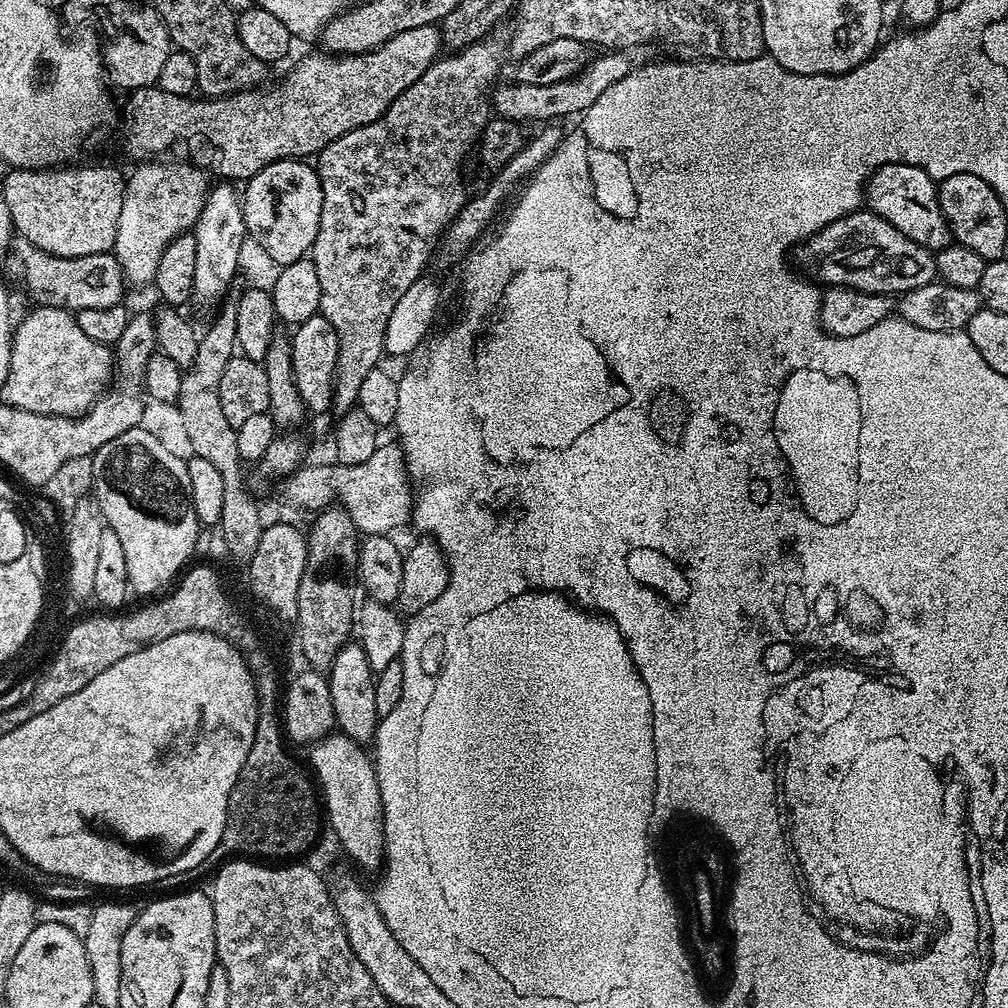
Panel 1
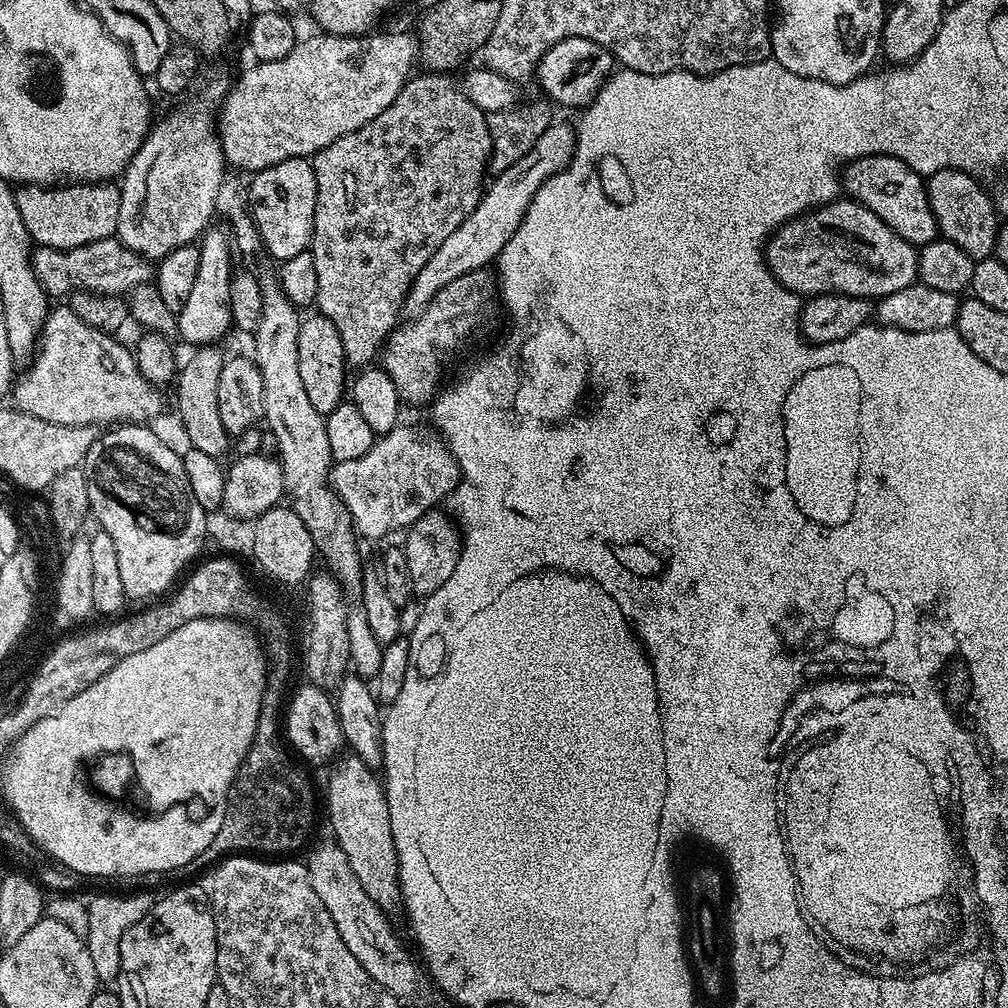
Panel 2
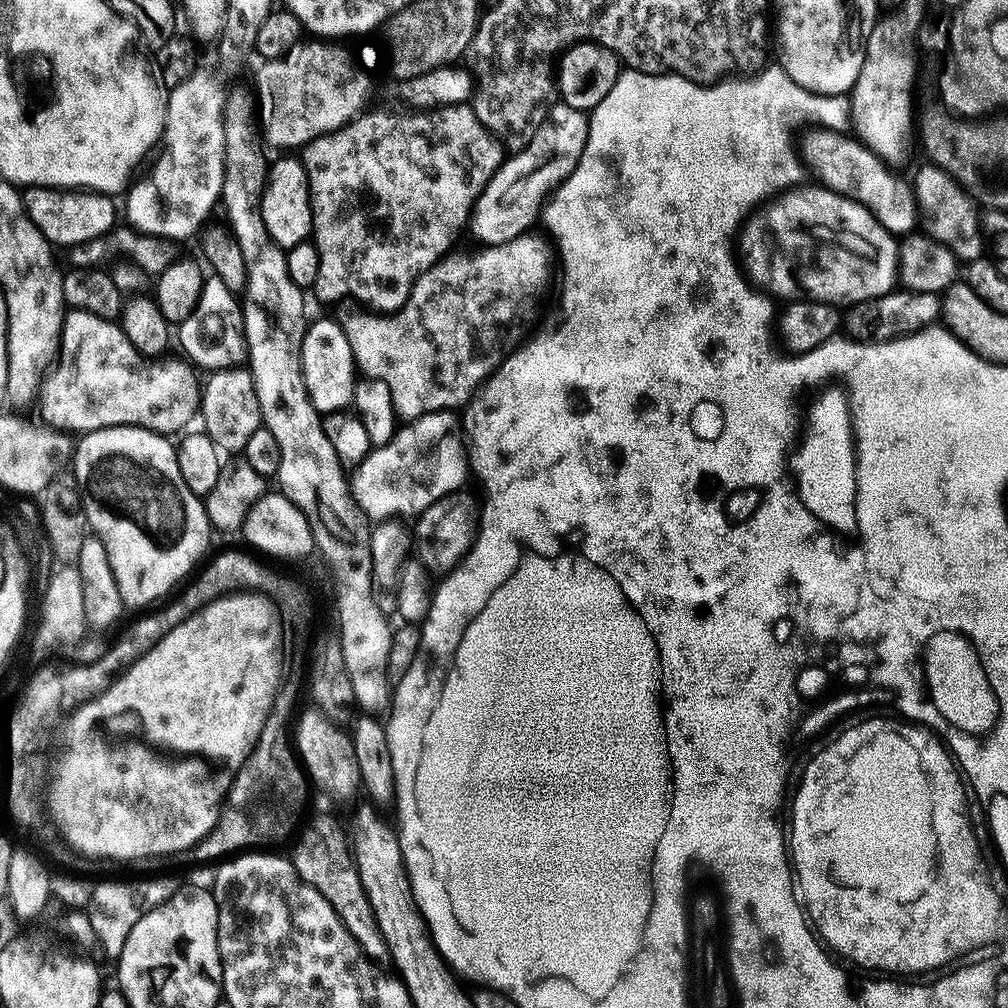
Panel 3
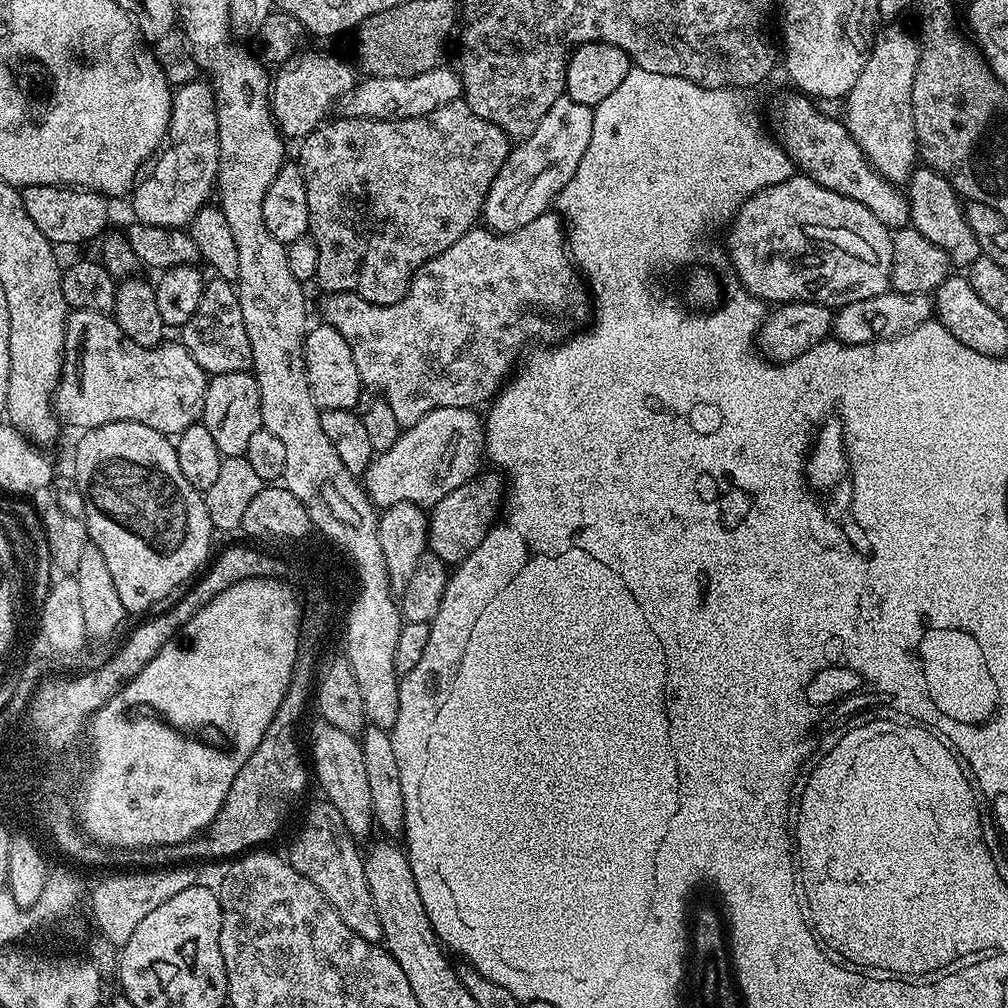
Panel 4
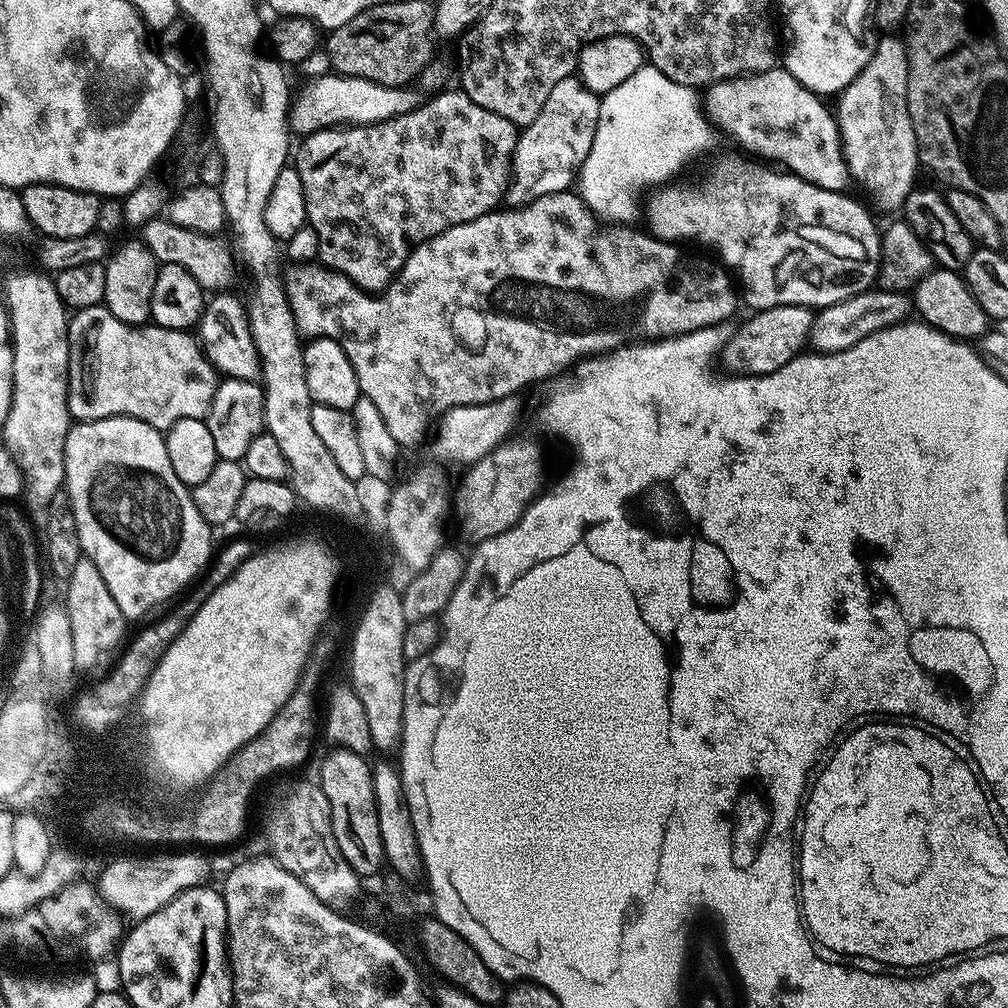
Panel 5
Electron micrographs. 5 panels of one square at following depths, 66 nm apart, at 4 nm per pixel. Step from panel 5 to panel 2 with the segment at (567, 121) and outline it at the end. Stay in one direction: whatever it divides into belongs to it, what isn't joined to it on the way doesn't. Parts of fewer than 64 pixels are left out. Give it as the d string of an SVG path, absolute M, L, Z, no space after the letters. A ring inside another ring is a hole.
M550 124L527 154L512 163L507 170L497 173L493 177L494 182L491 181L481 195L478 206L442 242L439 249L430 256L429 262L415 276L405 300L405 311L418 314L433 300L442 286L493 263L505 248L506 242L514 236L514 231L518 230L537 190L572 160L575 144L576 133L572 126Z

